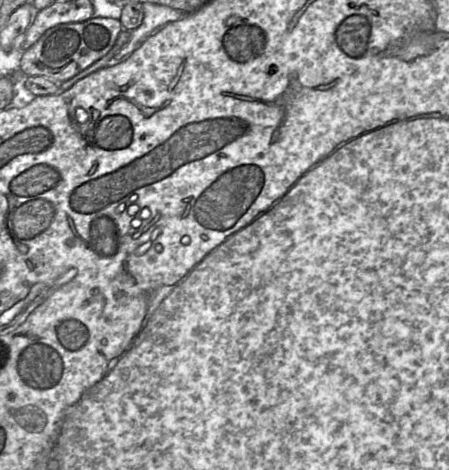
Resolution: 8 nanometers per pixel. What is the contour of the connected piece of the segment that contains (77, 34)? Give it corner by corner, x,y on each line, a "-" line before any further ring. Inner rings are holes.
102,17
57,25
47,30
23,53
19,71
26,76
43,76
63,83
105,56
113,47
122,29
120,20

